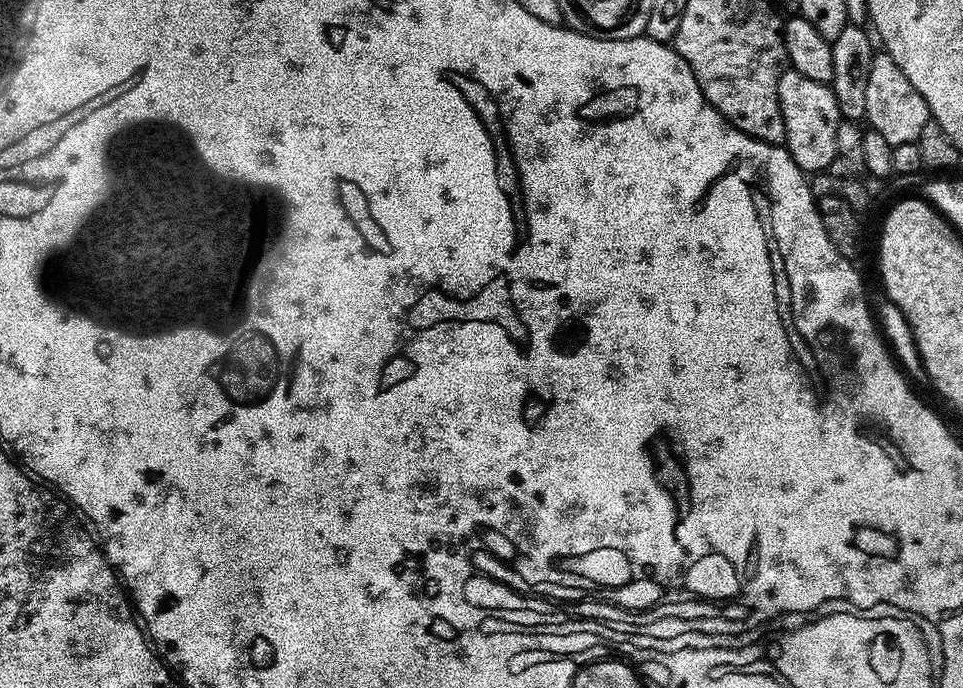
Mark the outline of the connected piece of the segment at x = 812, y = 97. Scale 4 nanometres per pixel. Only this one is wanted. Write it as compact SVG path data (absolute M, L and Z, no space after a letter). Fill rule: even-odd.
M786 70L778 82L778 102L786 122L784 144L796 165L805 174L820 174L831 169L828 167L838 160L838 126L842 119L831 87L814 82L814 78L806 78L806 74Z

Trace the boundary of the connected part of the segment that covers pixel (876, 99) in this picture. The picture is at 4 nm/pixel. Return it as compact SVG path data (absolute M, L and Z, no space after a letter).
M877 51L870 66L870 82L866 82L866 120L871 131L882 134L886 142L893 144L915 144L922 134L922 126L930 119L928 103L914 86L910 86L910 78L902 74L902 70L890 58L887 52Z

